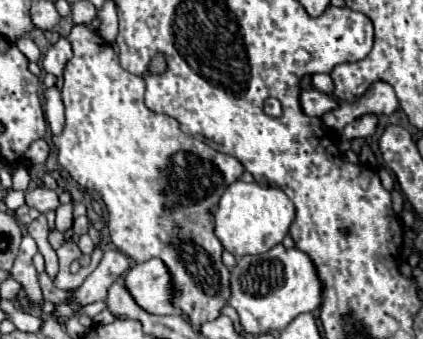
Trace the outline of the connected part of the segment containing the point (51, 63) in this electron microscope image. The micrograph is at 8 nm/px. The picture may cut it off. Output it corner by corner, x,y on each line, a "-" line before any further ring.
61,37
54,46
50,46
50,50
47,51
41,61
44,72
50,72
56,76
56,87
59,91
63,86
64,66
66,66
70,56
73,56
71,45
65,37

